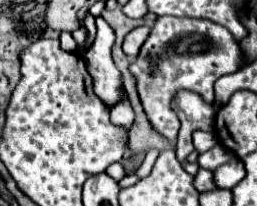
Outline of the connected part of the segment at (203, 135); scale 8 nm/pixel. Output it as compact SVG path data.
M195 131L193 133L193 145L195 145L197 153L205 153L211 147L217 145L217 139L215 139L215 135L211 131Z

